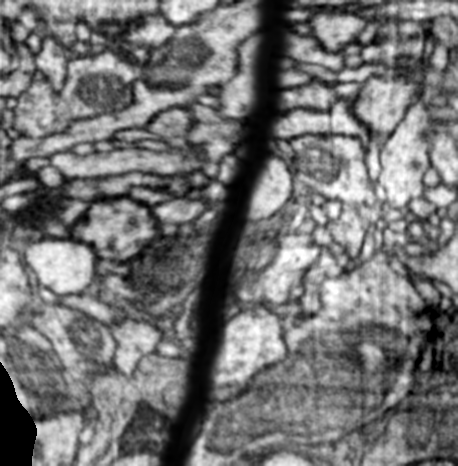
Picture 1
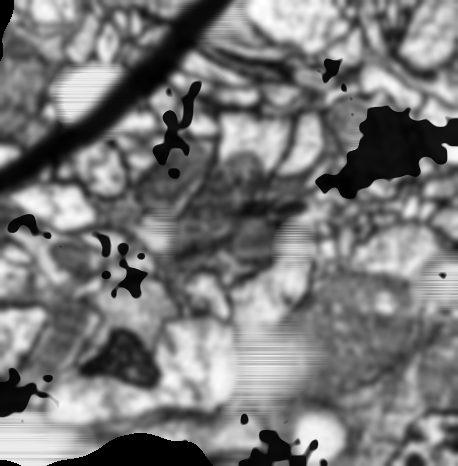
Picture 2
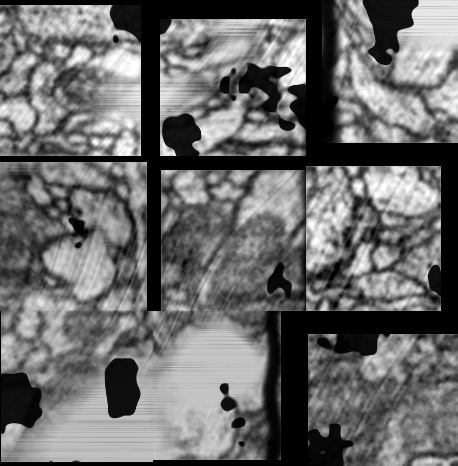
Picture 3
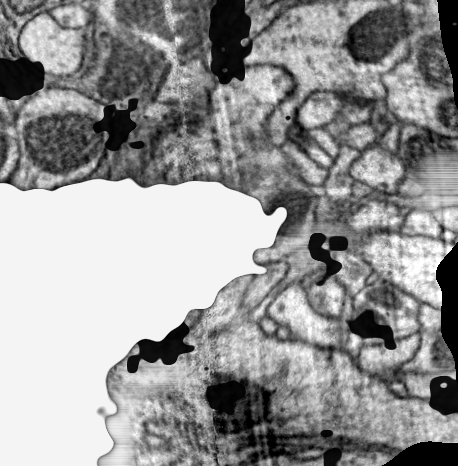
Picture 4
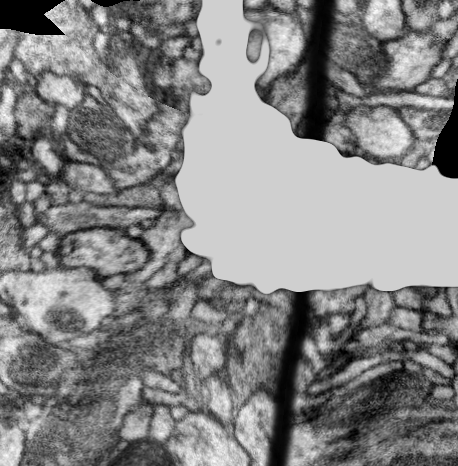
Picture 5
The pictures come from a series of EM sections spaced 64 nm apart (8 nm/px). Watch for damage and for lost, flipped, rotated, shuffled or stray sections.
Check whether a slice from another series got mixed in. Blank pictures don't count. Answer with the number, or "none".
4

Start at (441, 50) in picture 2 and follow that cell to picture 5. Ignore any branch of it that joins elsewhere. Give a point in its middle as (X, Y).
(413, 56)

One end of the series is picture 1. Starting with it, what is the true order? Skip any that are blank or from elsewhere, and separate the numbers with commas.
1, 2, 3, 5

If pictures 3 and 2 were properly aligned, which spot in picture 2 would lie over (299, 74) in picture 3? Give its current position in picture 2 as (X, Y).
(283, 9)

